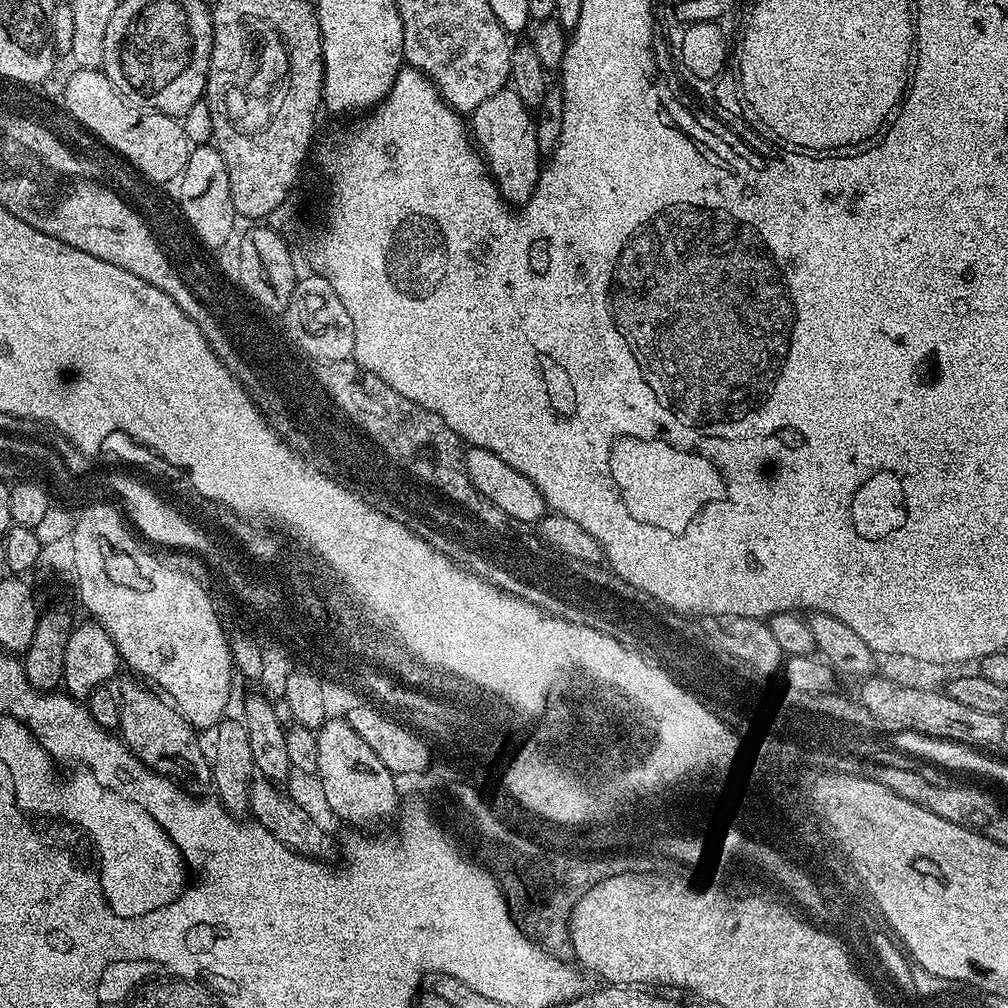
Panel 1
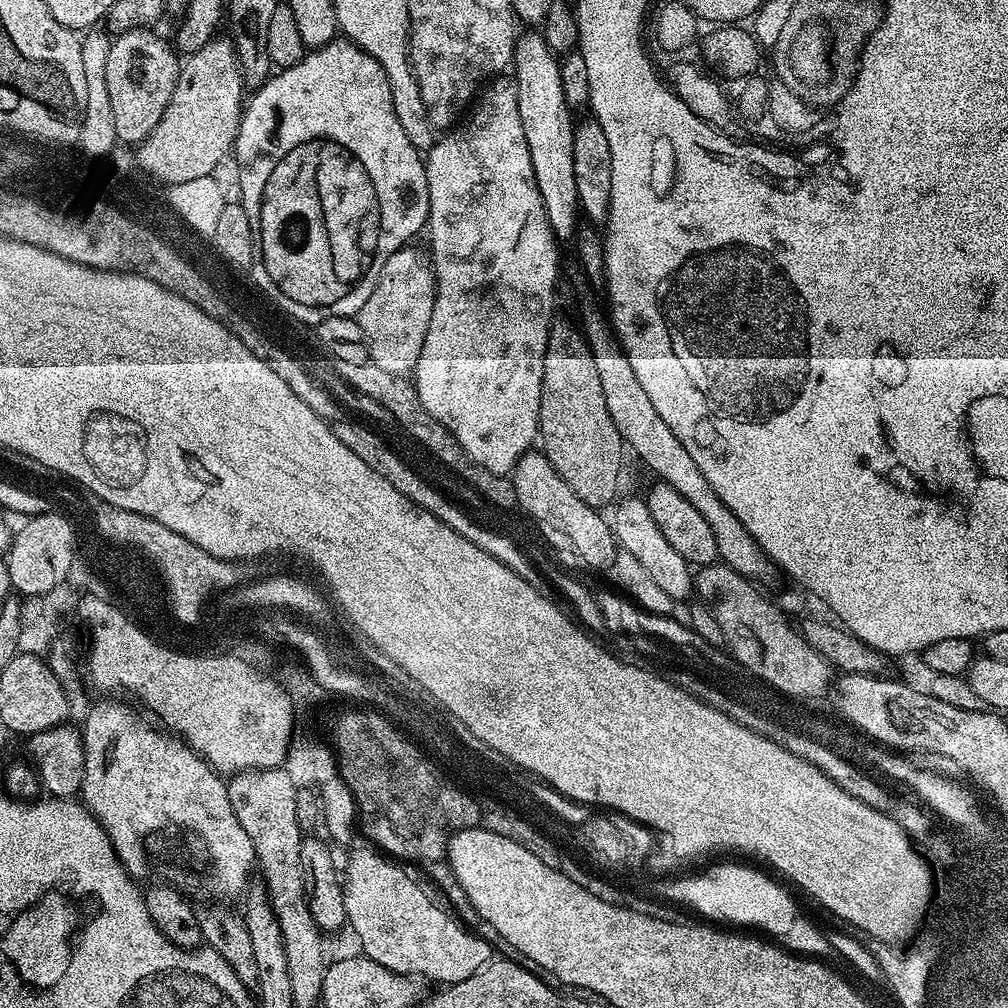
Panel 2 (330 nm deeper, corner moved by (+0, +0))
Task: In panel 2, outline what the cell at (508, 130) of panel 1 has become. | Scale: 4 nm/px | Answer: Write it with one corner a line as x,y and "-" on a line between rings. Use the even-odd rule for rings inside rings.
504,78
493,79
488,86
490,88
484,94
482,92
471,105
467,113
468,121
466,116
463,123
453,127
447,134
441,135
444,137
441,140
439,137
426,152
424,169
426,186
430,190
426,237
428,236
429,242
432,243
430,259
432,271
436,274
436,301
434,310
430,314
430,326
426,330
426,342
422,342
422,354
414,369
414,385
425,410
450,432
474,464
484,468
490,474
507,477
524,453
529,451
538,440
543,367
548,335
554,319
552,303
556,300
556,275
559,272
561,275
562,264
560,268
560,252
556,249
558,241
546,218
546,206
542,206
542,194
534,178
534,162
530,162
530,146
526,146
526,133
522,130
522,114
518,114
518,86
515,79
500,79

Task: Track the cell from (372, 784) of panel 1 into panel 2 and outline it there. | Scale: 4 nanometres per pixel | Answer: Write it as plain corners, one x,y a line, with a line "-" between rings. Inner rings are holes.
353,847
348,865
342,868
348,924
360,939
363,955
378,966
386,966
386,970
421,981
433,980
436,986
462,982
493,959
493,945
483,935
467,932
451,911
443,912
404,869
407,867
375,847
366,847

